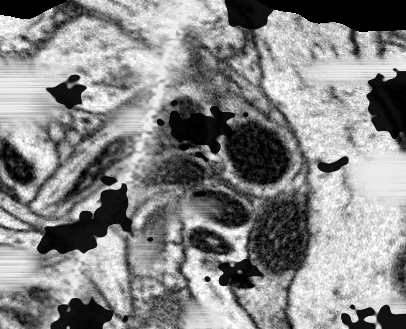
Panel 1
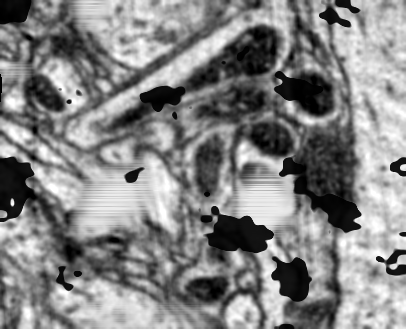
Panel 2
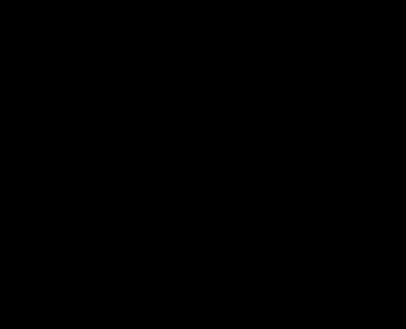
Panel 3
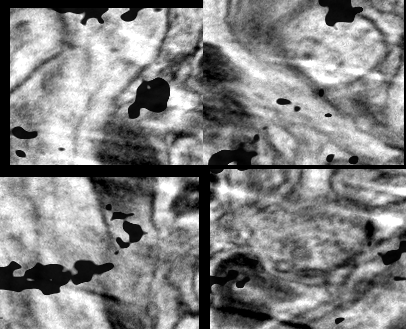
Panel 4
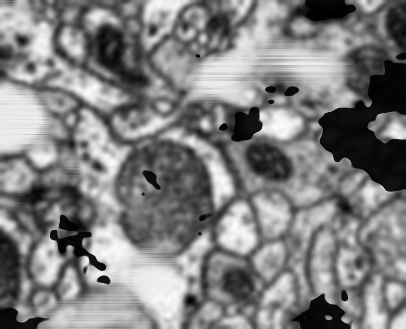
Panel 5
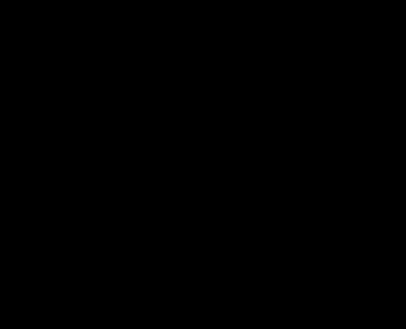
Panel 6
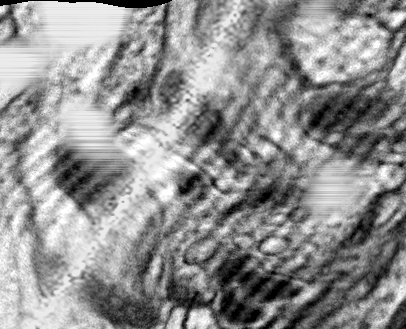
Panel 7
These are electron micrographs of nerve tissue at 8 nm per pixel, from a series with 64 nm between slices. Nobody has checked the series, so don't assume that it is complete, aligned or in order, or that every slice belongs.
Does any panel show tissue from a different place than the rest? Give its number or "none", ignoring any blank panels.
5

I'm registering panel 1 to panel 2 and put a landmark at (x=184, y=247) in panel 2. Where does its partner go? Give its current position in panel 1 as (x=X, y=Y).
(x=125, y=302)

